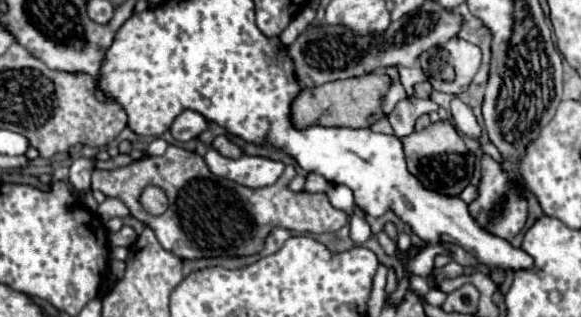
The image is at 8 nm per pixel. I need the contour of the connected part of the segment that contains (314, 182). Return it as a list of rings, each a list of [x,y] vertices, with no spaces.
[[[310,174],[310,176],[306,178],[304,190],[306,190],[306,192],[326,192],[328,186],[330,186],[330,182],[328,182],[326,178],[322,178],[322,176],[318,176],[318,174]]]

